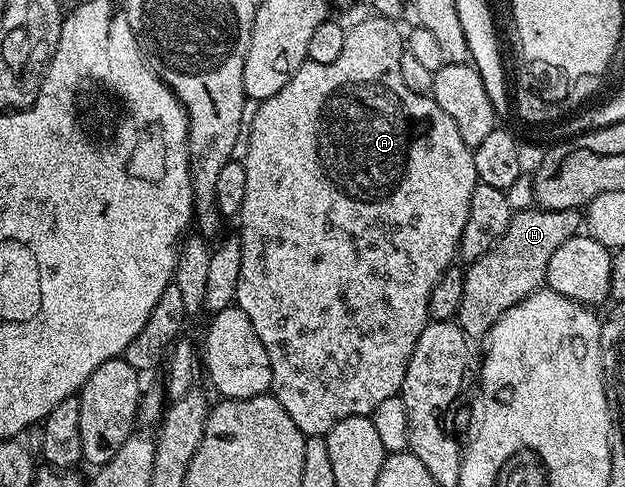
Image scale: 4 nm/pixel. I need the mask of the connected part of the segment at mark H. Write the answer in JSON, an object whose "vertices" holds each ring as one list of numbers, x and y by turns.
{"vertices":[[530,205,527,211,515,210,508,229,491,251,465,268,464,297,456,316,462,332,472,341,485,340,501,315,545,284,552,253,556,253,564,241,579,234,583,227,584,215,578,209,543,211,537,205]]}

